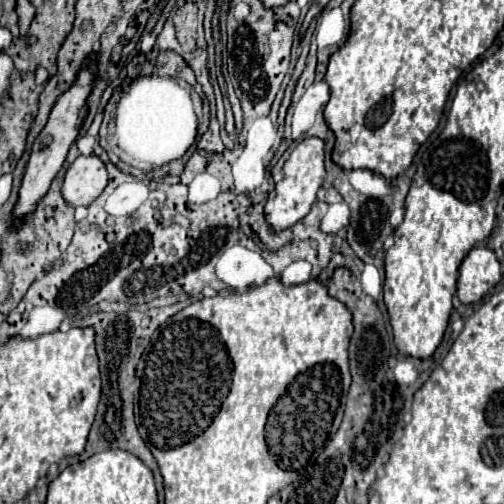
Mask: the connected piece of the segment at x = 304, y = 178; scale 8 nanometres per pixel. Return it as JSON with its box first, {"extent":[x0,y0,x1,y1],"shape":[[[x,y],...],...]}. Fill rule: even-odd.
{"extent":[264,137,326,231],"shape":[[[306,137],[304,141],[300,141],[292,149],[288,161],[284,163],[282,175],[284,175],[284,179],[278,181],[274,187],[276,195],[268,195],[268,201],[264,207],[264,215],[266,215],[266,221],[272,227],[272,231],[284,231],[284,229],[292,227],[304,215],[308,215],[308,211],[312,209],[312,205],[316,201],[316,193],[322,187],[326,177],[324,141],[318,137]]]}

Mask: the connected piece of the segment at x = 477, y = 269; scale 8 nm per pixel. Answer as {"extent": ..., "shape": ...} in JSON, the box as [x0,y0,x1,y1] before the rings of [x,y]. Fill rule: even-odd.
{"extent":[456,247,502,305],"shape":[[[474,247],[460,263],[456,297],[470,305],[478,303],[502,277],[502,265],[488,247]]]}

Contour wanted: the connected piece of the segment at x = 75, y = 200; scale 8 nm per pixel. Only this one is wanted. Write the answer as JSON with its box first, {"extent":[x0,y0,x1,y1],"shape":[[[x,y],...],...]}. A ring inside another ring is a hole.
{"extent":[62,155,108,207],"shape":[[[80,155],[66,171],[62,183],[62,197],[68,205],[88,207],[108,185],[104,163],[96,155]]]}

